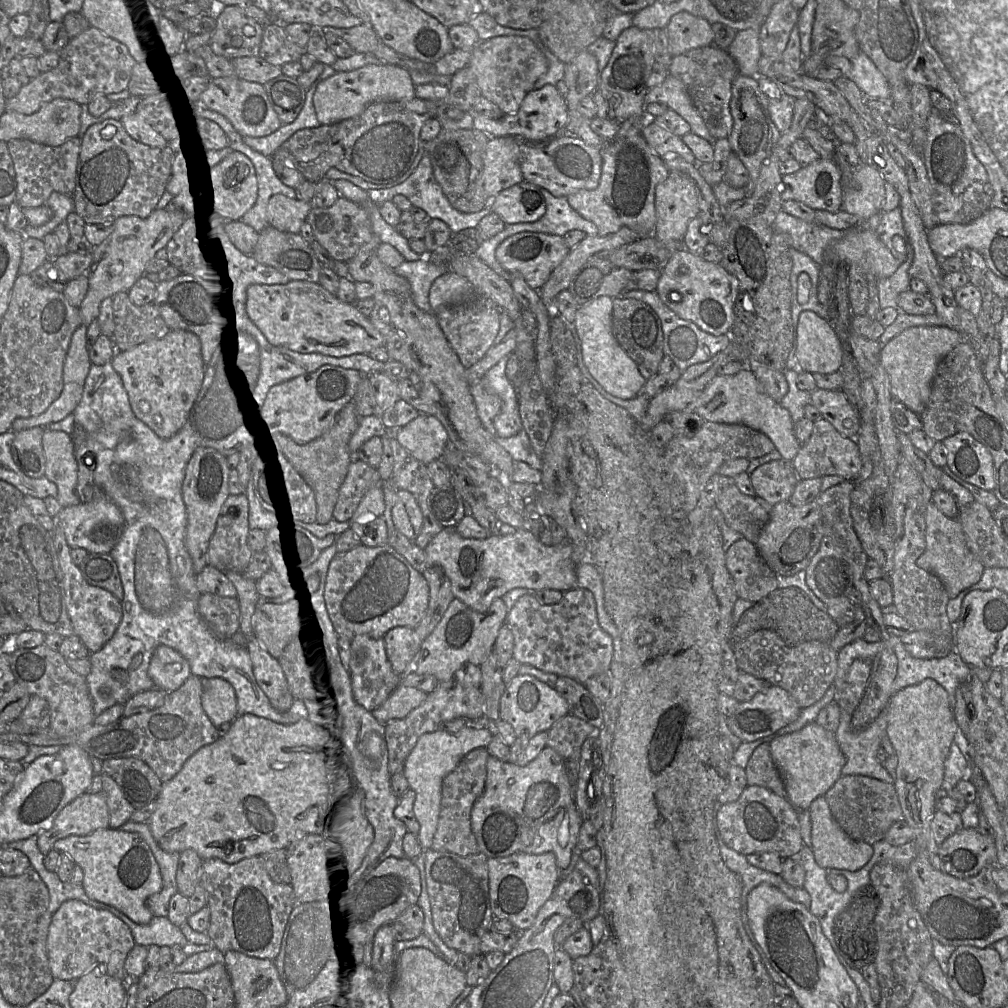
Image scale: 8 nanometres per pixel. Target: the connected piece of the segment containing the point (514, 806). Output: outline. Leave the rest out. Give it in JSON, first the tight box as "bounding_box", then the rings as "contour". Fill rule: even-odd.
{"bounding_box":[471,746,582,870],"contour":[[[546,746],[525,766],[489,756],[485,788],[471,812],[471,827],[480,853],[488,858],[503,858],[515,853],[553,853],[558,869],[564,870],[577,852],[582,824],[564,761],[556,751]]]}

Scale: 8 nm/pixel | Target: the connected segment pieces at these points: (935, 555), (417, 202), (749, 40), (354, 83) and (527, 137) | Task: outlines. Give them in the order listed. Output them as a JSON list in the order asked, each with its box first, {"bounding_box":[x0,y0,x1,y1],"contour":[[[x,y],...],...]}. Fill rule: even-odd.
[{"bounding_box":[917,502,985,599],"contour":[[[933,502],[926,509],[926,547],[917,559],[917,566],[936,575],[943,583],[950,599],[979,582],[985,567],[969,550],[958,519],[946,517]]]},{"bounding_box":[367,150,493,233],"contour":[[[426,150],[426,152],[427,155],[422,156],[413,173],[402,183],[391,187],[367,190],[371,200],[380,204],[384,201],[392,201],[396,195],[403,195],[409,199],[414,207],[424,210],[429,218],[437,218],[445,222],[453,233],[466,228],[477,227],[484,216],[493,212],[491,209],[491,198],[488,198],[488,205],[478,212],[464,213],[453,208],[444,195],[440,184],[435,179],[432,163],[429,158],[429,151]]]},{"bounding_box":[727,28,763,77],"contour":[[[760,28],[738,32],[727,52],[735,60],[740,74],[759,77],[758,62],[763,55],[760,45]]]},{"bounding_box":[313,64,415,125],"contour":[[[368,64],[351,71],[336,72],[321,81],[313,95],[313,105],[321,125],[335,124],[362,113],[371,103],[409,100],[415,96],[415,84],[407,69],[392,64]]]},{"bounding_box":[473,84,569,142],"contour":[[[547,84],[540,89],[533,89],[523,99],[517,111],[504,114],[499,119],[491,119],[481,115],[473,118],[473,128],[490,136],[512,136],[525,142],[542,142],[566,131],[569,121],[566,99],[558,91],[556,85]]]}]

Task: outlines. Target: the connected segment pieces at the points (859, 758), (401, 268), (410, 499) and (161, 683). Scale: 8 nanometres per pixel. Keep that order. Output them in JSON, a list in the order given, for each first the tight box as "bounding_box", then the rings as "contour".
[{"bounding_box":[835,709,897,784],"contour":[[[885,709],[871,724],[860,732],[851,730],[852,714],[853,713],[846,713],[845,710],[841,710],[840,724],[835,733],[837,742],[846,760],[842,768],[842,776],[863,775],[894,784],[895,778],[884,768],[883,764],[879,762],[876,757],[877,750],[880,747],[884,748],[890,755],[895,755],[897,757],[895,750],[887,737]]]},{"bounding_box":[392,259,451,311],"contour":[[[428,259],[403,261],[392,268],[398,275],[405,277],[411,285],[412,299],[416,306],[424,311],[431,311],[427,298],[433,282],[442,274],[451,271],[447,263],[433,263]]]},{"bounding_box":[391,490,423,541],"contour":[[[404,490],[397,491],[396,502],[391,508],[391,520],[398,532],[414,541],[421,532],[423,514],[413,494]]]},{"bounding_box":[148,645,191,692],"contour":[[[159,645],[152,654],[148,675],[156,688],[172,692],[191,675],[191,669],[187,659],[178,651],[167,645]]]}]

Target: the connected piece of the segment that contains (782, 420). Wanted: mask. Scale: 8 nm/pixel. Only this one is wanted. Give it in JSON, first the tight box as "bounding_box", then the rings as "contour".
{"bounding_box":[696,366,801,461],"contour":[[[747,366],[733,375],[717,374],[703,390],[696,410],[706,421],[743,424],[759,430],[770,438],[781,458],[792,461],[799,451],[801,444],[795,436],[795,424],[789,411],[764,393]]]}

